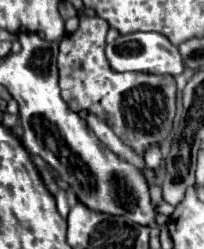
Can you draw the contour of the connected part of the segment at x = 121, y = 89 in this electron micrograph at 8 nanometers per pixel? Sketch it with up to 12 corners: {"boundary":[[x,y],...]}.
{"boundary":[[79,16],[59,44],[61,96],[137,154],[165,140],[175,80],[113,72],[109,26]]}

